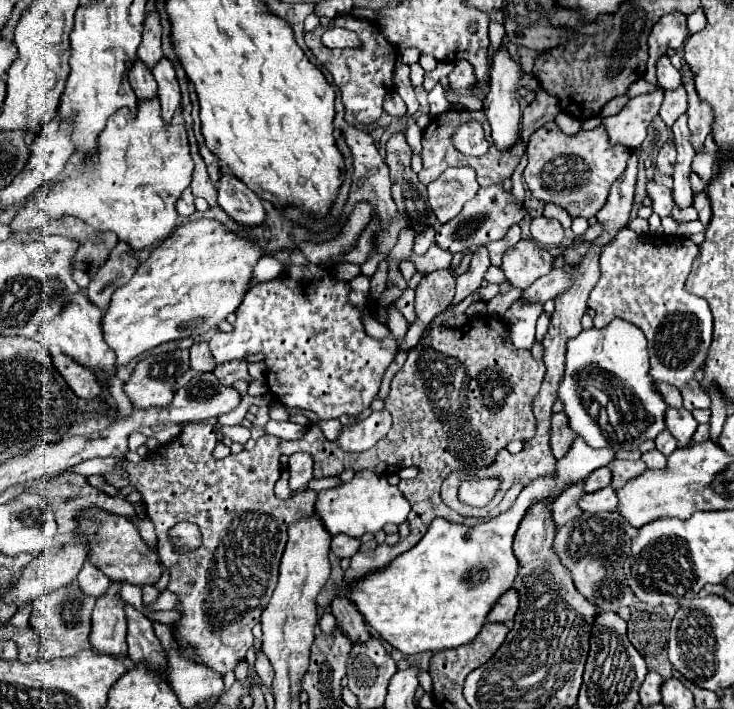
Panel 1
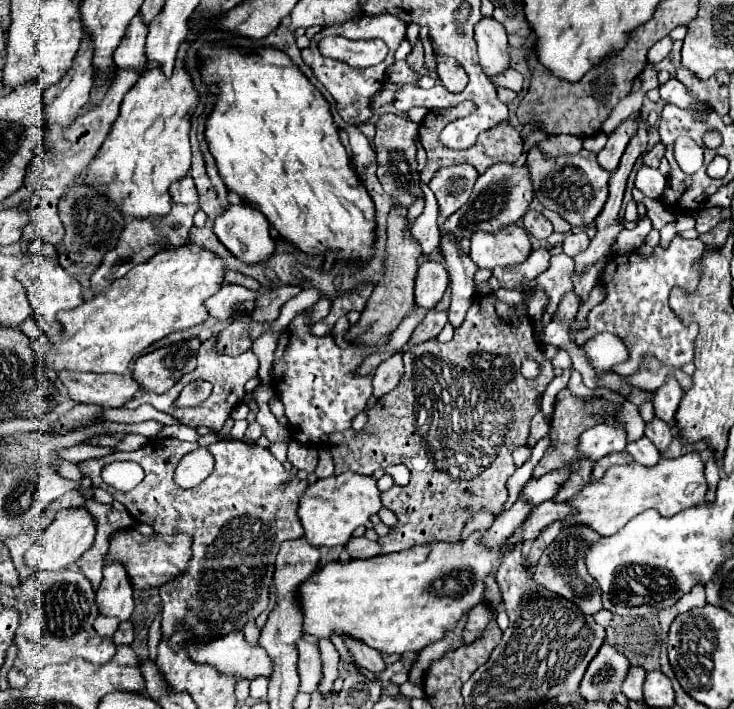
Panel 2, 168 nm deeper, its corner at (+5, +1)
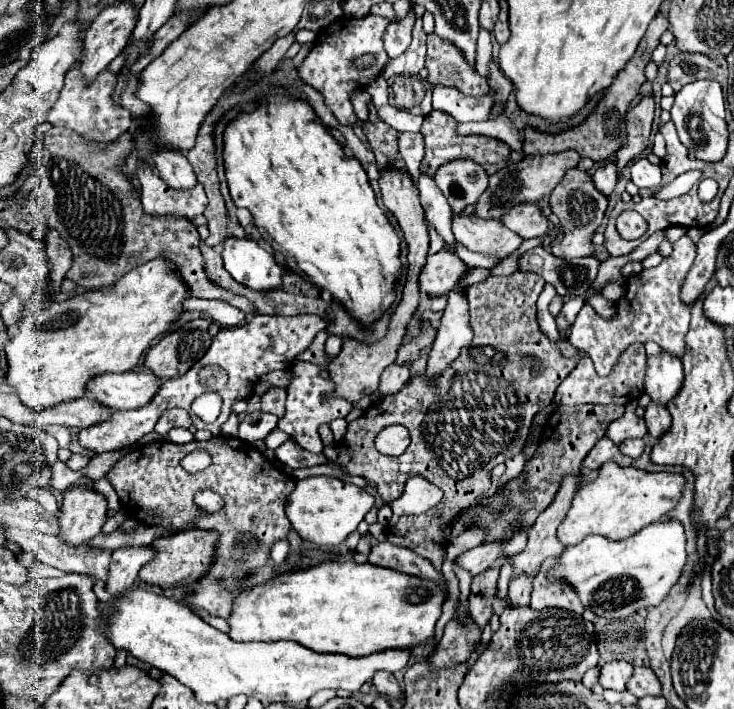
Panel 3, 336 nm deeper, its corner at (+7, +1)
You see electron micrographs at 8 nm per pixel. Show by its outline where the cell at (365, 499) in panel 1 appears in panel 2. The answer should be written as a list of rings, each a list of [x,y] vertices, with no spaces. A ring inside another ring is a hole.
[[[344,472],[338,476],[330,476],[324,480],[316,480],[316,484],[310,484],[304,492],[298,508],[298,516],[304,526],[304,538],[312,546],[342,546],[348,542],[352,532],[358,526],[364,526],[370,516],[378,514],[382,508],[380,490],[376,486],[374,476],[364,474],[352,474]]]

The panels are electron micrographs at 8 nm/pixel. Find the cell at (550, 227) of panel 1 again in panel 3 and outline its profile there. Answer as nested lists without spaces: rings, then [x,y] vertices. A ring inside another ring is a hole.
[[[518,204],[512,210],[508,210],[500,222],[510,228],[512,232],[516,232],[522,240],[530,240],[530,238],[542,238],[548,234],[550,224],[548,218],[540,212],[540,208],[536,204]]]

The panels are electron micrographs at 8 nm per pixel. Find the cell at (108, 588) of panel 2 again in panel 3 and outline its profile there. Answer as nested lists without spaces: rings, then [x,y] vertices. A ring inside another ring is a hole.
[[[122,546],[112,552],[112,562],[108,568],[106,590],[110,594],[122,594],[130,590],[140,568],[154,558],[154,546]]]

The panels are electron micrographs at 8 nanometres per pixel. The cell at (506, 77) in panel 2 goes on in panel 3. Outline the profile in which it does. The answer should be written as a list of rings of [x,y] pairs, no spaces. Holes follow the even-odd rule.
[[[480,28],[478,44],[476,44],[476,70],[486,76],[488,74],[488,64],[492,58],[492,46],[490,46],[490,32]]]

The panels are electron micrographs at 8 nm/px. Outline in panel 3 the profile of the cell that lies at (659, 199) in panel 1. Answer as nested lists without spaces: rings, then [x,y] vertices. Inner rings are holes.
[[[638,158],[632,168],[632,182],[638,186],[638,188],[650,188],[650,190],[656,190],[660,186],[660,166],[656,164],[650,164],[648,158]]]

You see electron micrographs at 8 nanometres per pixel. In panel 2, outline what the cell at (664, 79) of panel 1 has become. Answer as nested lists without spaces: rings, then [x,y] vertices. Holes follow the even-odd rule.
[[[668,78],[668,82],[664,82],[660,86],[660,98],[670,104],[676,104],[680,108],[690,108],[692,104],[698,104],[698,100],[692,98],[688,94],[688,90],[676,78]]]

